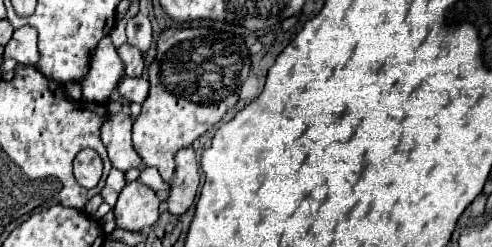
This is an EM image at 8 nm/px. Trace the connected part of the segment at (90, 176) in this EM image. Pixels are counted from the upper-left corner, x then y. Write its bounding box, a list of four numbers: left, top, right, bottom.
[74,150,102,188]

